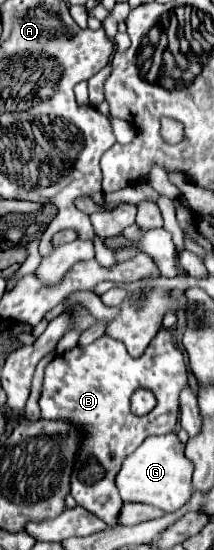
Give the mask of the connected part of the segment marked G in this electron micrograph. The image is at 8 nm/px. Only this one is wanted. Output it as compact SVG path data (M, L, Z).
M169 433L145 439L143 445L123 461L123 467L117 475L117 487L123 501L149 503L163 509L165 513L173 513L181 509L193 495L191 473L193 465L185 457L185 445L177 439L175 433Z

